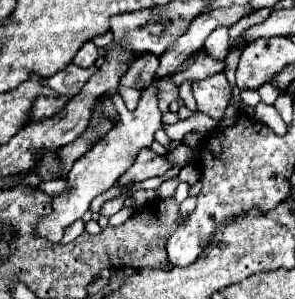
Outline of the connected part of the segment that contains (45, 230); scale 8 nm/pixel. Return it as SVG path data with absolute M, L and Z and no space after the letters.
M151 84L149 88L143 90L139 106L133 111L126 110L126 105L119 94L113 94L111 102L117 110L119 120L113 122L111 132L107 132L91 150L87 150L73 164L73 168L67 174L67 184L69 184L67 192L53 196L53 214L49 218L45 218L45 222L41 222L41 226L37 226L37 230L41 230L41 234L45 234L45 238L49 238L51 242L59 242L63 238L65 230L89 210L89 204L95 196L107 192L113 184L117 184L117 178L125 170L129 170L129 166L133 166L137 150L149 148L153 142L153 134L159 128L163 128L161 114L157 108L157 98L155 98L155 84Z

